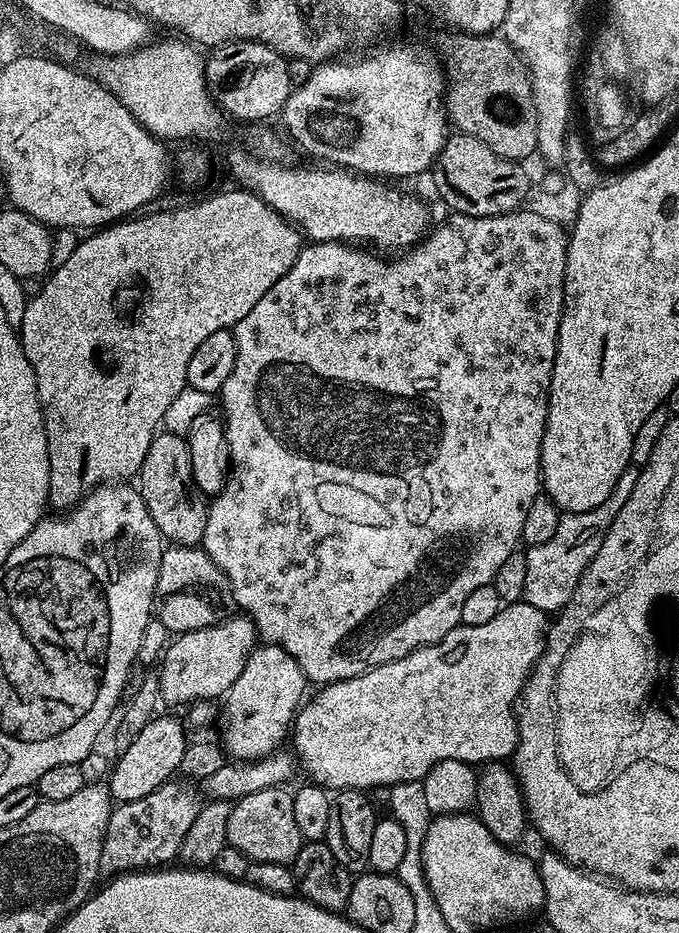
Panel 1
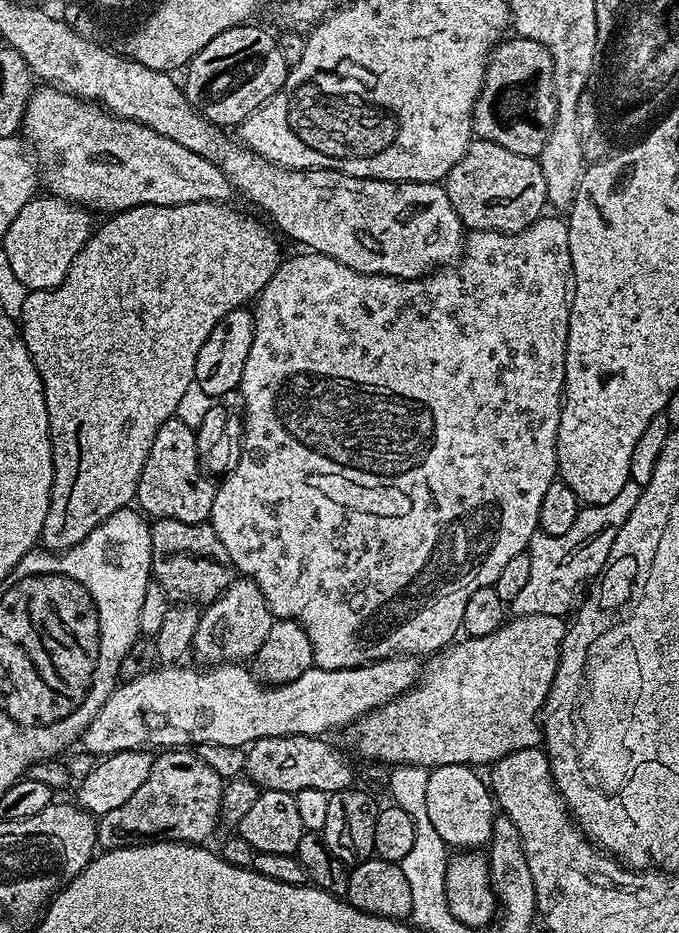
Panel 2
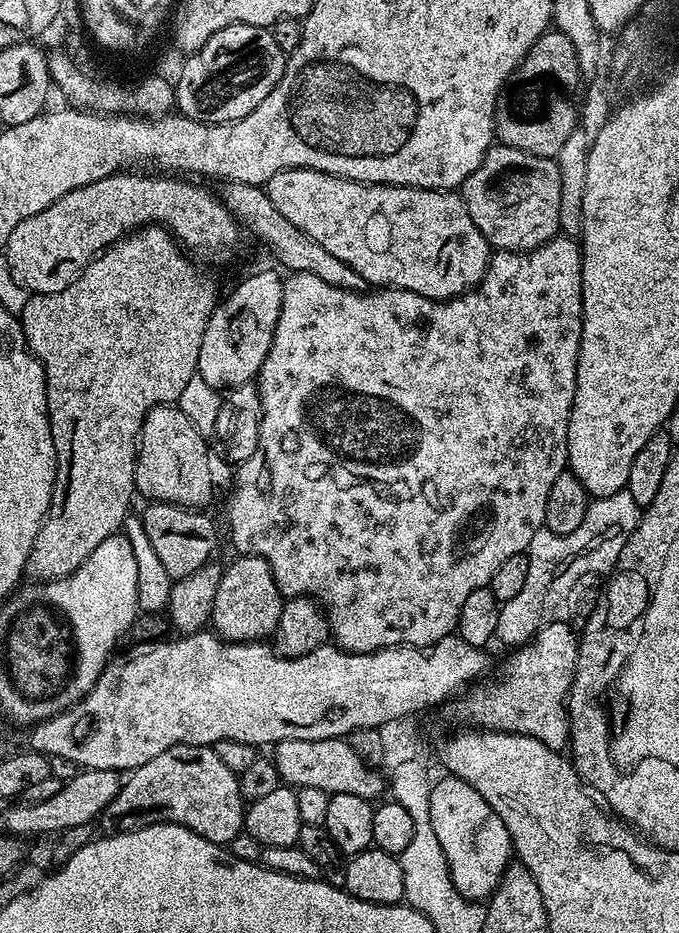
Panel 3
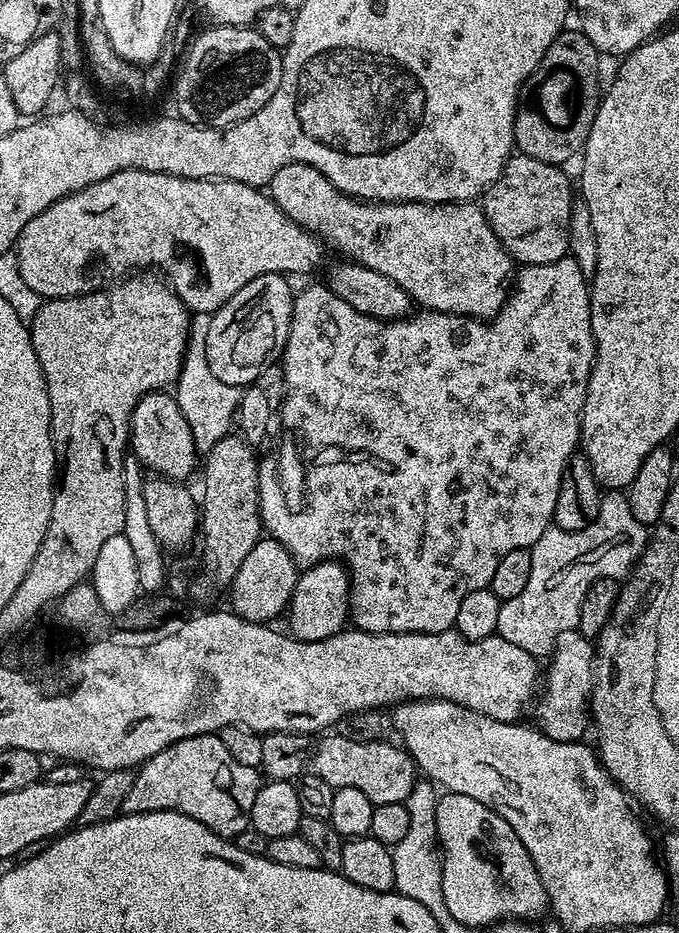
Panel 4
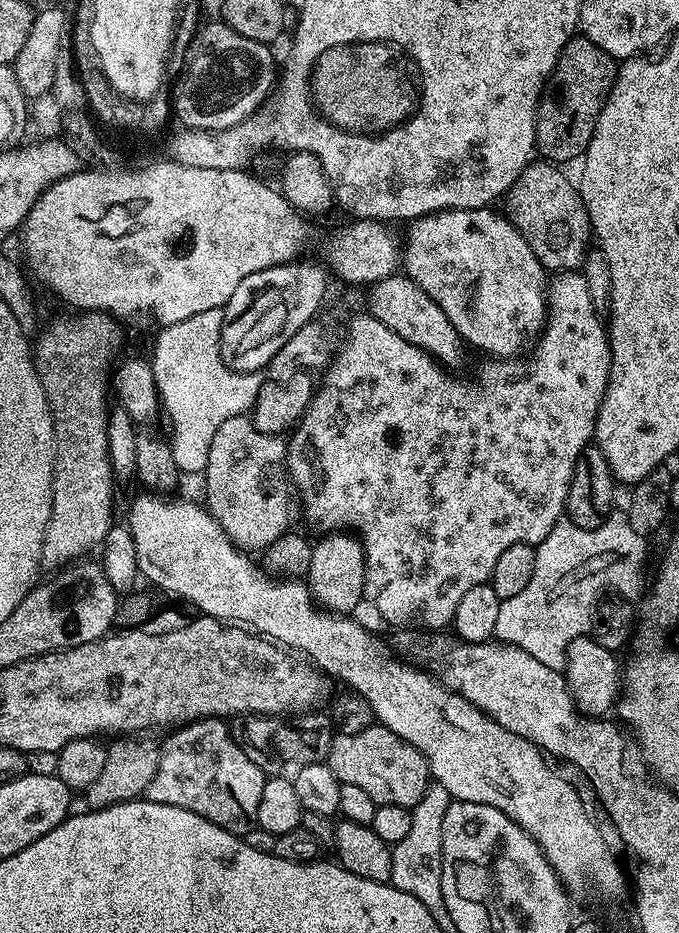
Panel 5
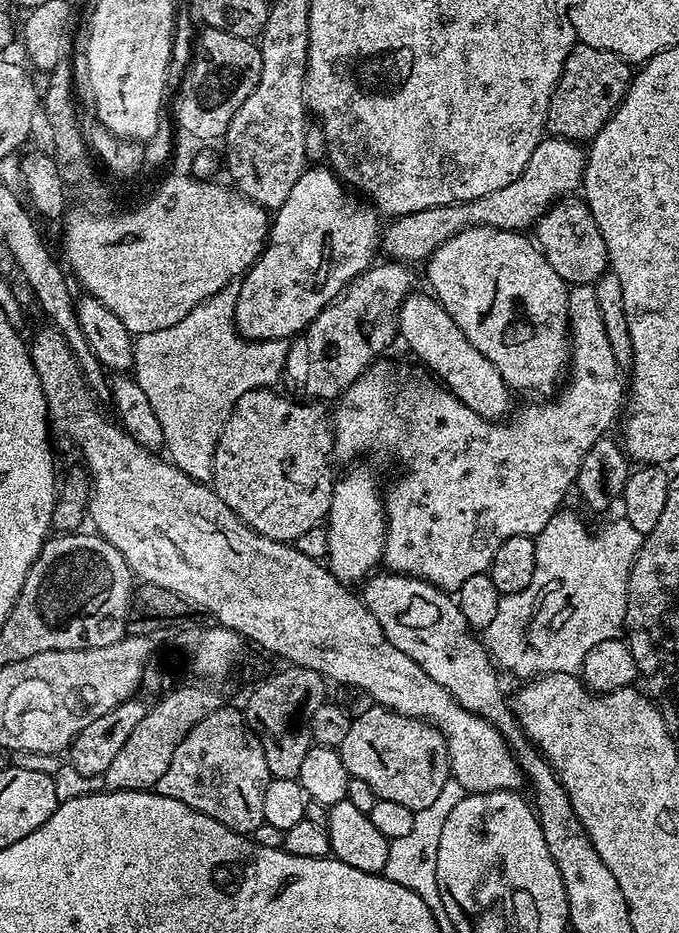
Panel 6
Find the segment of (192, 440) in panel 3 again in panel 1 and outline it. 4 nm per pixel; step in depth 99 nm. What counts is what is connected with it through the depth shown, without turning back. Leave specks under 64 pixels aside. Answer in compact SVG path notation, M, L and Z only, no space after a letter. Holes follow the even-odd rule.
M157 431L140 467L138 487L142 502L146 502L146 510L150 510L150 518L154 518L154 526L158 526L165 541L193 546L203 541L209 501L194 482L194 474L190 470L190 450L185 437L173 432Z

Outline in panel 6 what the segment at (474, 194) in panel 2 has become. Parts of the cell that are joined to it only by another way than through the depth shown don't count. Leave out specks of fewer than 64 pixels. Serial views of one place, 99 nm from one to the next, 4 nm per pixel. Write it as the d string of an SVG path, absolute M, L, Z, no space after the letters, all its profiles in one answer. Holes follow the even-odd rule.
M580 198L557 200L548 213L534 226L535 243L543 252L546 262L558 270L558 278L562 278L569 286L578 284L595 285L596 281L609 271L606 242L598 230L598 222L594 222L594 214L590 214L587 204Z

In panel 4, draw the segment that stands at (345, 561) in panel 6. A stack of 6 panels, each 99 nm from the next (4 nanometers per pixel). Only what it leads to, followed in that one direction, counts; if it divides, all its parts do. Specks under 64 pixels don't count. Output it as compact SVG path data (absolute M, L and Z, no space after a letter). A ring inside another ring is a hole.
M323 560L320 564L307 565L301 571L294 586L292 601L286 609L287 631L290 635L302 642L322 642L345 631L350 620L349 587L348 569L343 564L334 560Z

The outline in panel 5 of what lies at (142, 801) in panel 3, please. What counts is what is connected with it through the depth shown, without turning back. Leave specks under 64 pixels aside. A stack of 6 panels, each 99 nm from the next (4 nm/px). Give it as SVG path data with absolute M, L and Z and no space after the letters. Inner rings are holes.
M204 716L169 732L172 733L162 742L158 774L146 786L144 796L150 802L190 810L241 838L258 827L258 802L262 799L266 774L238 746L229 721Z

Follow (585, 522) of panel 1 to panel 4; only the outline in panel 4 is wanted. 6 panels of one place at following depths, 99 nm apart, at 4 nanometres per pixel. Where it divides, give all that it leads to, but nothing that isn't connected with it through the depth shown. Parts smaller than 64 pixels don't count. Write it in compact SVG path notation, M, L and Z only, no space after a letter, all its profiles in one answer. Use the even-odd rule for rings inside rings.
M612 490L601 495L598 518L590 526L577 532L567 532L549 526L542 534L542 538L538 538L538 542L530 549L532 553L530 579L522 589L522 594L518 594L518 598L503 601L500 605L496 635L506 638L506 642L514 642L514 646L522 646L522 650L526 650L531 656L547 657L556 646L558 634L566 634L566 630L581 627L580 611L584 608L583 600L588 596L588 587L598 583L599 580L618 579L619 581L625 574L631 573L633 565L645 553L649 538L650 534L646 526L638 522L638 518L634 518L628 497L620 490ZM622 542L626 549L620 548L619 544Z

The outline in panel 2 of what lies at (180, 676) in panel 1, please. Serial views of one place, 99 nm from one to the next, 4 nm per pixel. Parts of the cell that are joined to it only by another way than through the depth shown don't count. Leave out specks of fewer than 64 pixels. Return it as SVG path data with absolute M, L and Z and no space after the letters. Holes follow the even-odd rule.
M247 578L233 579L230 587L201 611L191 653L204 666L249 661L265 642L273 619L272 611L268 609L268 603L262 598L256 583Z

